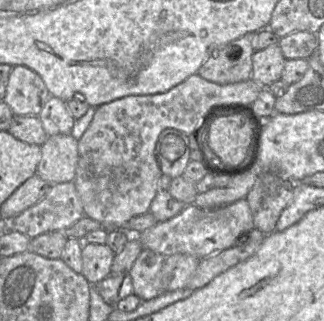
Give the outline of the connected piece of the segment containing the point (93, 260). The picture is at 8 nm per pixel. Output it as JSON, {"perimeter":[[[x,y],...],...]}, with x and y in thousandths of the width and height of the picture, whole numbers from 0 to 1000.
{"perimeter":[[[259,757],[253,766],[250,854],[284,888],[343,854],[355,788],[330,760]]]}

